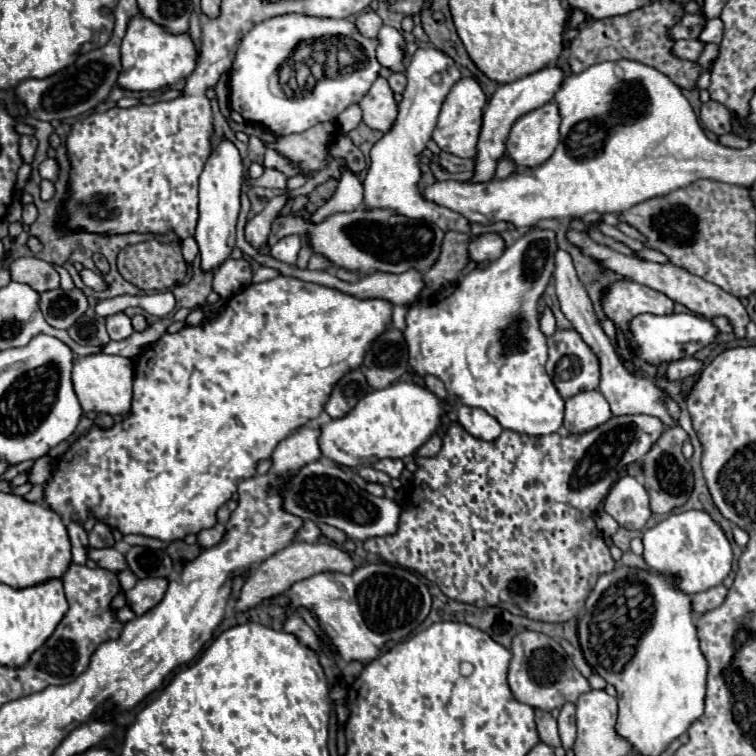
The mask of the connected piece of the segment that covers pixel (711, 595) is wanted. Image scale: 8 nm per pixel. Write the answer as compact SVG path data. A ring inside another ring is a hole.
M723 584L711 588L711 590L705 590L705 592L699 592L699 594L693 594L691 596L691 606L693 606L693 612L695 614L705 614L717 606L723 604L727 596L727 588Z

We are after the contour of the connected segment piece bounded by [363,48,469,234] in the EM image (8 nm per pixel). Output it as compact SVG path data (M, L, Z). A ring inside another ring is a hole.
M417 48L411 64L407 66L407 86L403 90L403 98L399 102L399 114L389 128L389 132L383 134L381 140L375 142L371 148L371 164L367 168L367 176L363 180L363 208L365 210L393 210L399 216L407 216L413 220L427 220L435 222L441 230L457 230L469 234L469 222L459 216L457 212L451 212L449 208L437 206L431 200L425 200L419 190L421 180L421 168L419 160L425 150L425 144L431 138L431 132L435 130L437 116L441 110L441 104L453 84L461 78L461 72L451 56L437 48ZM433 76L439 76L439 82L433 80Z

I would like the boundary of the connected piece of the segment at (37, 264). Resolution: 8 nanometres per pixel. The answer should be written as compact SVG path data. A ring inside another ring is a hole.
M17 258L9 264L9 274L13 282L25 282L37 292L47 292L59 288L59 274L53 264L39 258Z

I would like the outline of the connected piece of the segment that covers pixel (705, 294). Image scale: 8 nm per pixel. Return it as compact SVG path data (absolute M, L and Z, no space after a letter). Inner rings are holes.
M569 230L567 232L569 240L577 246L583 248L583 252L593 258L593 260L599 260L605 264L605 268L617 272L617 274L623 274L623 276L629 276L631 280L639 282L639 284L645 284L657 292L663 292L667 294L673 302L679 302L683 306L687 306L693 314L699 314L699 316L705 316L705 318L711 318L711 316L727 316L733 324L733 330L735 330L735 336L737 338L743 338L745 336L745 326L749 324L749 316L747 316L747 310L745 306L739 302L739 298L735 298L733 294L721 290L719 286L687 272L685 268L679 268L675 264L655 264L655 262L647 262L647 260L637 260L637 258L631 258L631 256L623 256L607 246L601 246L597 242L593 242L587 234L583 232L577 232L577 230Z

